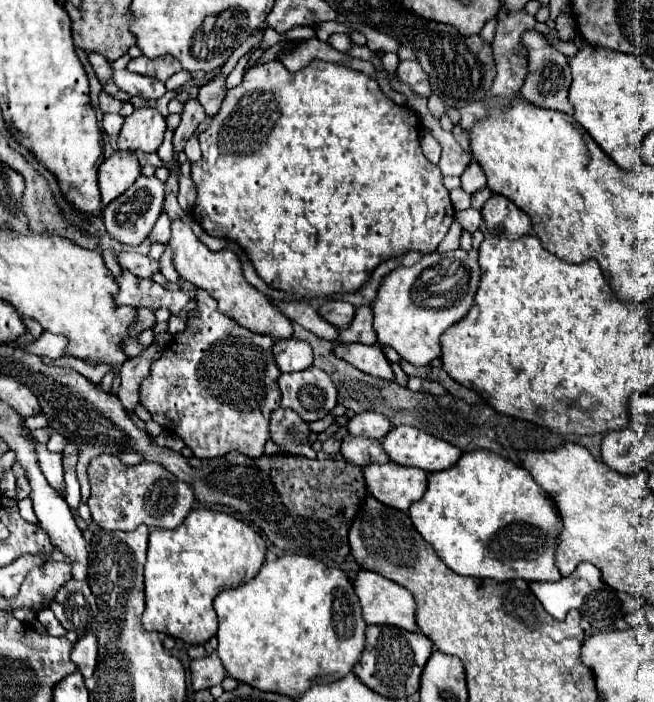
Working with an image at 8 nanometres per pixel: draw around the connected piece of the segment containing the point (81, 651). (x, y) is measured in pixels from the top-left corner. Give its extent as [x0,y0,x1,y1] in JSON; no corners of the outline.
[71,634,97,678]

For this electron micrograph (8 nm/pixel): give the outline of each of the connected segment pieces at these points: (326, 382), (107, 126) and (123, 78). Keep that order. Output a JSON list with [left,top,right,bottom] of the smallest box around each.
[[277,366,337,422],[103,114,123,136],[113,70,167,98]]

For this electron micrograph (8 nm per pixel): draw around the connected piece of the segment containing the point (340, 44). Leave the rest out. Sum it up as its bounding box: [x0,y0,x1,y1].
[328,33,353,53]

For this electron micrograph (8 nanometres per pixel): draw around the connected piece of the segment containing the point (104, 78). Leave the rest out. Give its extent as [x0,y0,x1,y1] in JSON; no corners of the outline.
[89,52,111,86]

